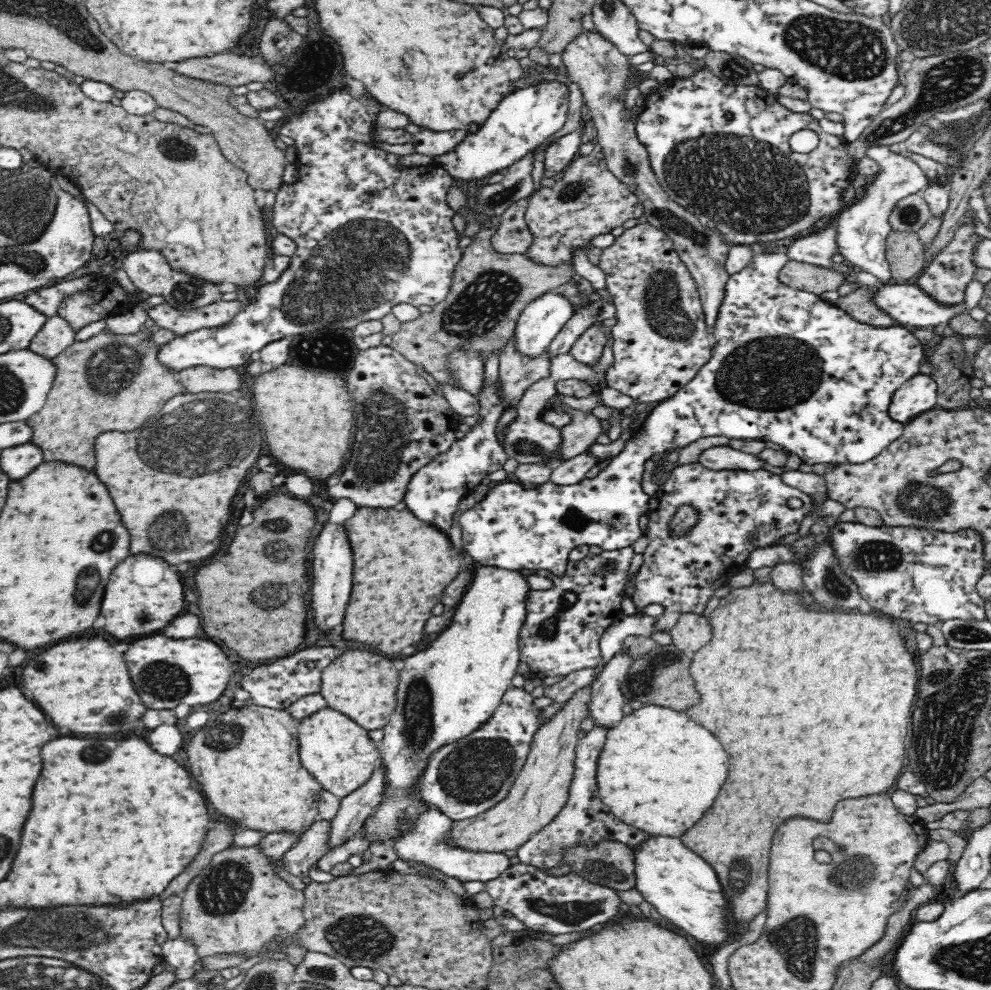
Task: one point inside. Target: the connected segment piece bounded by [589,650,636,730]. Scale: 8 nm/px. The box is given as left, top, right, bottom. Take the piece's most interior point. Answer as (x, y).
(605, 707)

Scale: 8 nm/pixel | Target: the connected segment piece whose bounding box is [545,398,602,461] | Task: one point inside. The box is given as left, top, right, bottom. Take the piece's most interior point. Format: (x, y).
(580, 435)

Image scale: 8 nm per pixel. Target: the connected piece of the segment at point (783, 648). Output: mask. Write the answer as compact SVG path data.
M755 580L755 583L750 587L732 589L730 594L720 599L718 607L709 615L714 636L712 642L702 646L698 652L690 655L691 666L689 667L689 673L694 679L696 690L702 696L700 698L702 704L692 706L688 710L688 716L692 720L700 720L702 726L706 726L710 732L714 732L714 736L722 742L724 750L728 752L732 768L730 768L730 774L728 774L726 784L724 784L726 788L722 788L722 792L718 794L718 800L714 800L714 806L710 808L710 812L706 812L702 816L702 820L698 820L698 824L694 824L694 828L690 828L690 830L686 830L682 834L682 842L688 848L692 848L694 852L698 852L716 870L717 878L720 878L725 903L727 904L731 930L735 928L735 933L737 931L742 932L751 924L753 918L767 910L769 881L766 878L766 872L768 872L770 844L772 844L774 830L786 818L802 816L802 818L812 818L812 820L820 820L820 822L830 822L834 806L840 800L891 792L900 772L905 771L904 756L906 756L906 750L904 750L904 738L908 736L908 724L910 724L910 716L912 716L910 710L912 710L912 704L914 704L914 698L916 698L916 684L918 684L917 657L912 657L904 647L904 640L900 637L898 627L892 618L888 616L880 618L880 616L862 614L862 612L860 614L842 614L842 612L834 612L834 610L806 612L804 610L804 598L807 595L806 592L802 595L802 598L800 596L790 596L790 594L786 596L784 592L780 592L780 589L774 587L770 581L760 586Z

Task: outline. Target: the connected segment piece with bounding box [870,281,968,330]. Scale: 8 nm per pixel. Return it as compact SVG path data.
M895 282L893 285L882 285L877 288L876 291L870 291L870 301L876 305L876 307L882 309L886 314L890 315L894 319L895 324L902 327L929 327L931 329L942 330L946 327L948 320L958 314L958 312L965 312L964 305L940 305L940 303L934 301L930 295L922 293L922 289L918 285L903 284L903 282Z

